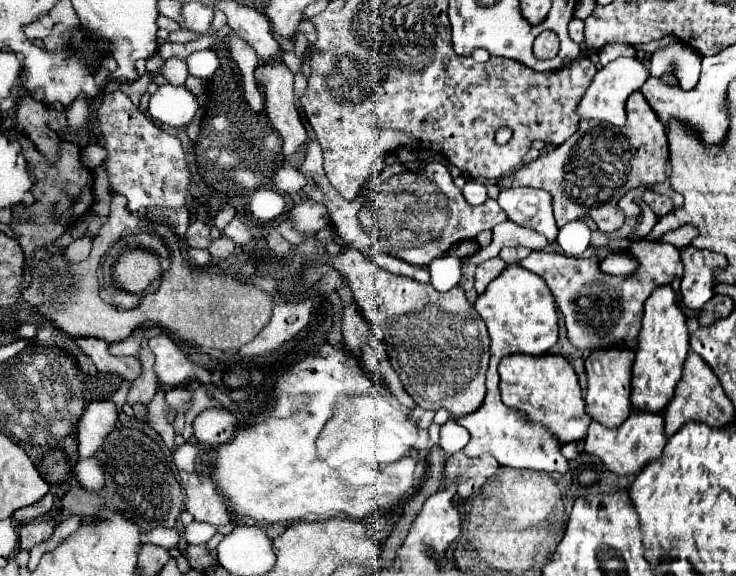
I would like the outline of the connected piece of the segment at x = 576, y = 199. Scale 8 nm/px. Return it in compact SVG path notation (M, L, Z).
M633 93L627 99L627 123L623 127L615 125L585 125L585 121L579 123L579 129L559 147L555 147L549 155L541 155L535 161L523 165L517 173L511 173L509 177L503 177L499 181L499 187L537 187L545 189L553 195L555 201L555 219L557 225L563 227L565 223L579 219L581 215L591 215L597 227L605 233L611 233L623 225L623 213L617 207L617 201L625 191L641 185L653 185L667 179L665 175L665 163L669 159L667 149L667 129L661 125L659 117L653 112L642 93Z

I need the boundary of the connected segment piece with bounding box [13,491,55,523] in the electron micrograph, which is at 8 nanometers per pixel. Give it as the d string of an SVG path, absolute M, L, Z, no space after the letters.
M49 491L49 493L43 497L43 501L37 501L37 503L33 503L33 505L29 505L29 507L17 509L17 513L13 513L13 519L15 519L17 523L23 523L23 521L27 521L27 519L41 517L41 515L45 515L45 513L53 507L53 499L55 499L55 495Z

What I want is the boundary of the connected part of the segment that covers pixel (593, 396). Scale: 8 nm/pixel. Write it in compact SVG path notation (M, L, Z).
M607 347L607 349L595 349L589 353L585 359L585 369L587 369L587 413L599 421L601 425L617 427L625 417L631 413L631 377L633 377L633 361L635 361L635 351L627 347Z

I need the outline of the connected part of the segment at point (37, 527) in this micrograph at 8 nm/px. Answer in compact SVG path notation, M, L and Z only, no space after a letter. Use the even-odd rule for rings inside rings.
M39 519L39 521L31 521L25 525L19 525L19 547L21 549L31 549L37 543L45 541L53 529L59 525L57 519Z

